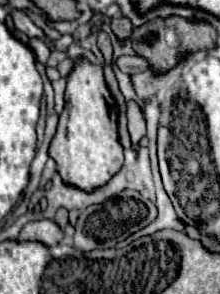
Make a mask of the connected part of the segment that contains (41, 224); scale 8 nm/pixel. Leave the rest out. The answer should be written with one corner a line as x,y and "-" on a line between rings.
39,219
39,221
29,221
21,235
19,241
41,241
45,245
57,245
63,241
63,229
51,221
51,219

